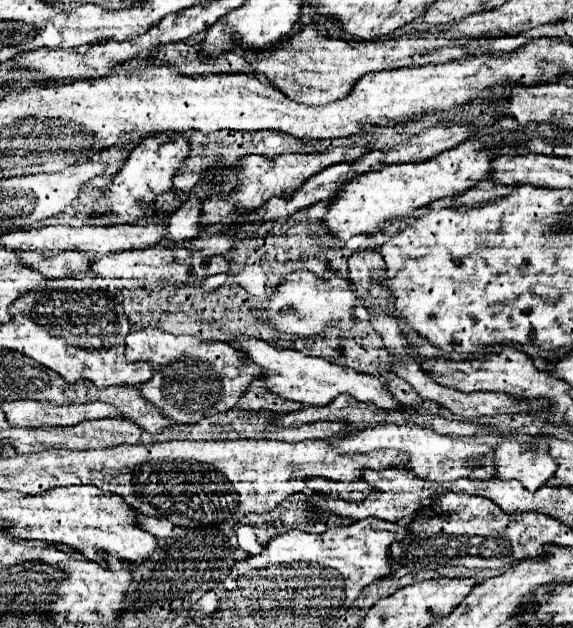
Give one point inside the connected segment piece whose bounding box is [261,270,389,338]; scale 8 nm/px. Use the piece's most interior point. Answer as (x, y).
(303, 305)

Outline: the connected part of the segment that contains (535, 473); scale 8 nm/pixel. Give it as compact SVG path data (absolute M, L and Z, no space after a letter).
M539 440L537 448L525 448L517 442L501 442L499 450L493 452L495 458L495 478L499 480L519 480L529 492L543 486L557 470L557 465L547 454L547 440Z

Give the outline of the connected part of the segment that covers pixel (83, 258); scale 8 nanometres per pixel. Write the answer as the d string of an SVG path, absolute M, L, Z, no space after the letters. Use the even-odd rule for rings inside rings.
M61 252L55 258L45 258L35 264L25 264L35 270L41 270L49 278L61 276L81 276L87 272L95 254L91 252Z

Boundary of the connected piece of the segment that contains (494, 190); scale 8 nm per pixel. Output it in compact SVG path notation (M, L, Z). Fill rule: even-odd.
M483 180L479 184L475 184L471 190L467 190L465 194L459 194L459 196L451 198L451 206L469 206L473 202L497 200L497 198L503 198L503 196L511 194L515 188L517 188L517 184L505 186L505 184L491 184L489 180Z

